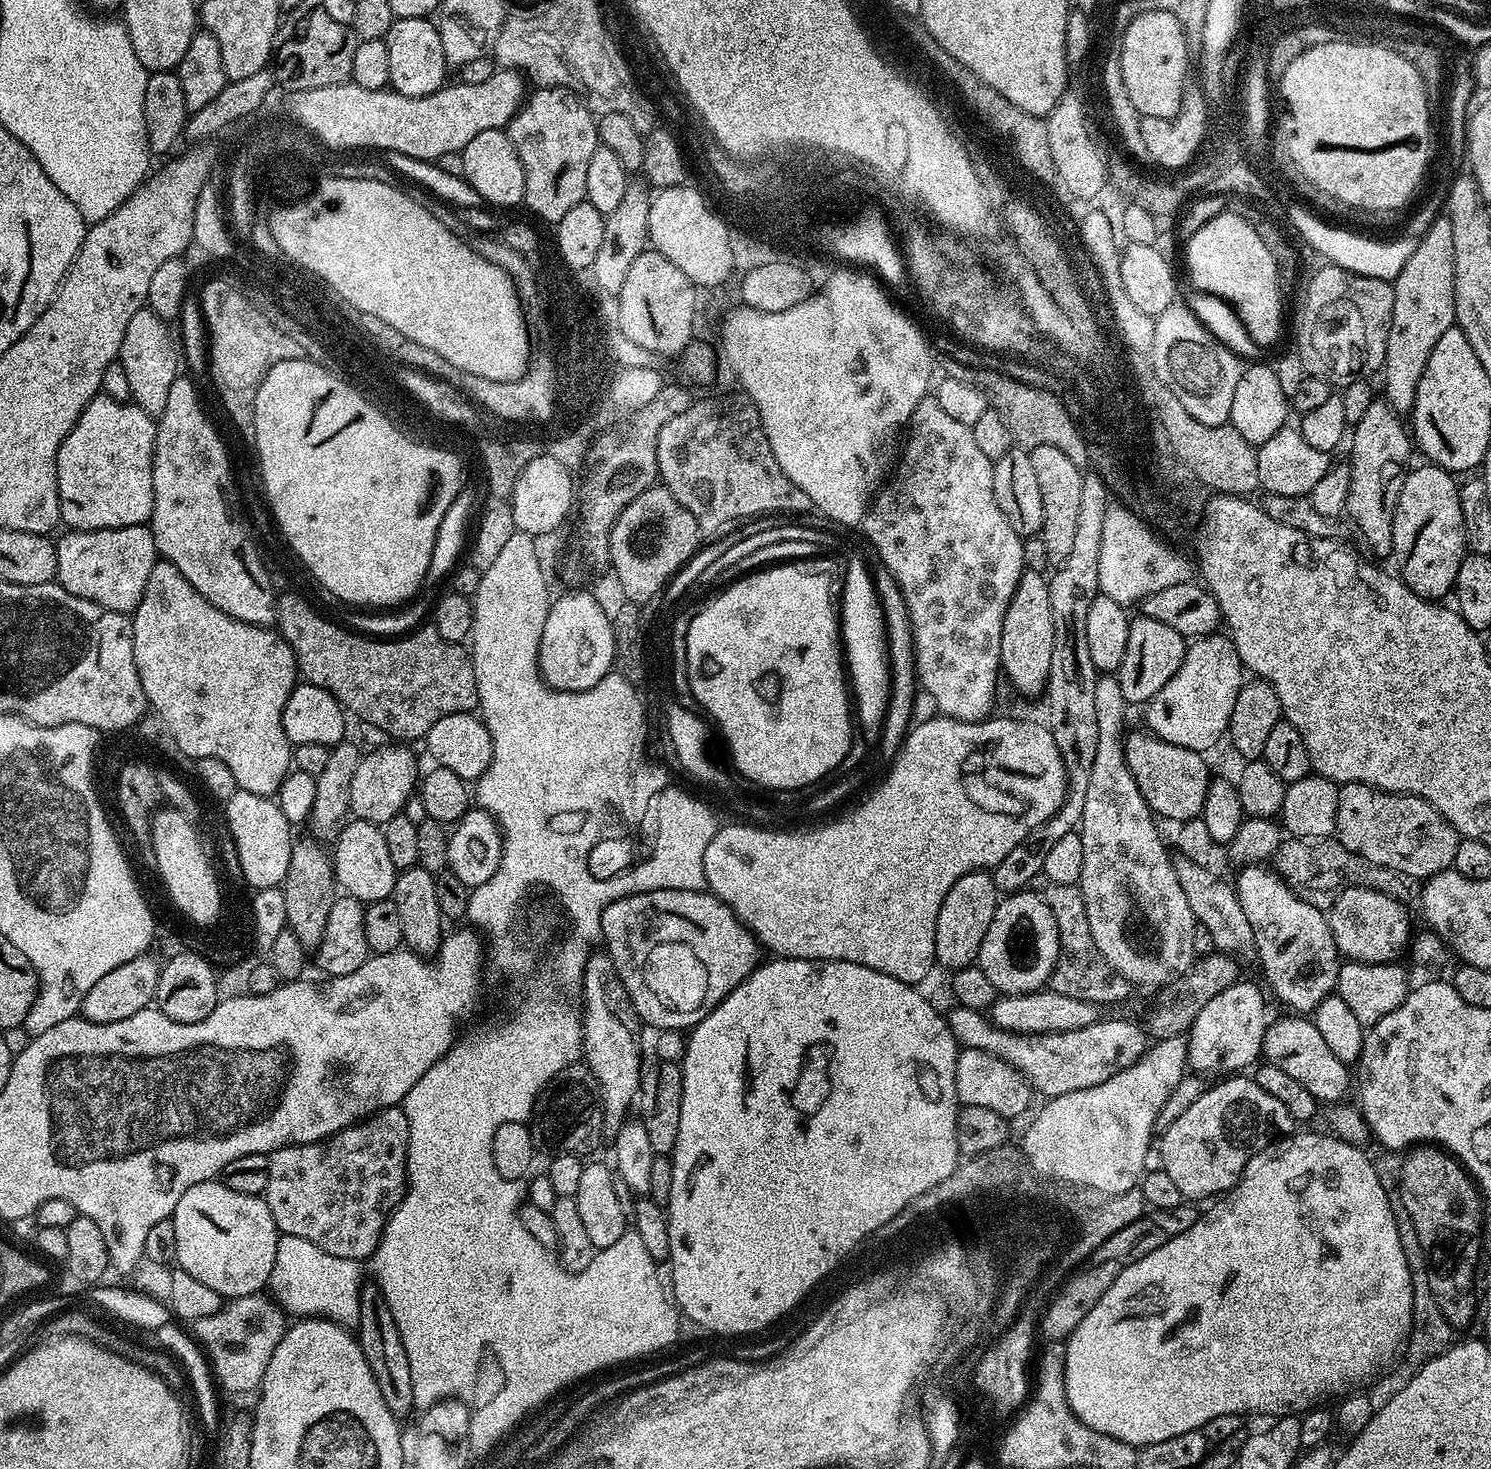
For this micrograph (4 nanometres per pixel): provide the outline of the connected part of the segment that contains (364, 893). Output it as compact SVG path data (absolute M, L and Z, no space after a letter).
M349 819L341 830L340 837L334 841L330 855L336 883L347 895L365 902L387 900L391 897L398 869L394 866L394 862L390 862L386 838L377 825L365 820Z

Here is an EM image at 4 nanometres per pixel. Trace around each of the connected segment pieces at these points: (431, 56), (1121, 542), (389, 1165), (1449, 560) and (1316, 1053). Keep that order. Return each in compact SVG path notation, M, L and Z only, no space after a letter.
M397 18L392 23L388 35L384 37L390 61L391 91L406 94L410 98L418 98L426 94L434 94L446 83L444 75L450 72L450 66L442 50L442 38L438 34L435 23L428 18Z
M1109 506L1102 526L1102 554L1098 558L1100 592L1119 604L1136 606L1150 594L1166 590L1166 586L1189 583L1194 576L1190 560L1188 565L1186 557L1179 556L1166 541L1159 540L1156 532L1131 509L1117 507Z
M403 1107L382 1108L367 1120L335 1132L325 1140L277 1148L268 1156L268 1161L270 1182L266 1182L262 1195L270 1206L277 1229L285 1236L314 1242L333 1261L364 1262L375 1257L384 1227L408 1187L408 1119Z
M1437 464L1421 465L1405 475L1396 503L1391 559L1396 560L1395 571L1411 592L1436 602L1453 591L1458 578L1458 566L1466 555L1464 523L1457 477Z
M1284 1014L1281 1020L1274 1019L1267 1025L1264 1034L1262 1056L1265 1061L1278 1070L1298 1078L1310 1094L1324 1106L1335 1106L1345 1099L1348 1092L1349 1065L1338 1062L1338 1057L1331 1052L1322 1034L1318 1034L1318 1026L1311 1019L1300 1014Z

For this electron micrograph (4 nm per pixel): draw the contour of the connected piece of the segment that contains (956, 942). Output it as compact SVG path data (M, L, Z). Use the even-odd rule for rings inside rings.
M991 871L962 874L962 878L950 886L950 894L942 898L942 910L938 910L938 922L932 931L936 964L939 967L955 970L977 963L982 938L986 938L986 930L990 930L997 903L998 893Z

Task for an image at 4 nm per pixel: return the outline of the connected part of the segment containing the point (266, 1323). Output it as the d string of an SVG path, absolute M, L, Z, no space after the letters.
M256 1293L233 1297L221 1305L219 1311L196 1320L192 1332L205 1350L219 1387L242 1394L259 1389L270 1357L284 1337L287 1325L285 1311L269 1295Z

